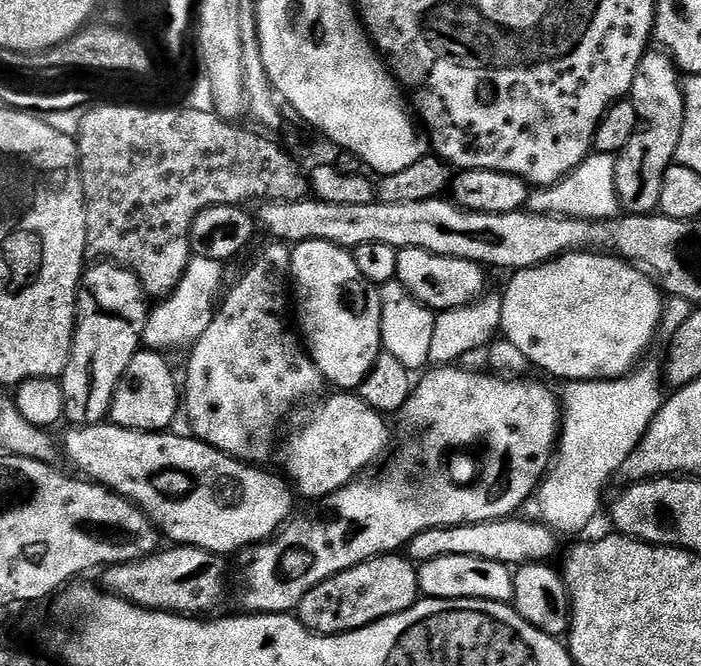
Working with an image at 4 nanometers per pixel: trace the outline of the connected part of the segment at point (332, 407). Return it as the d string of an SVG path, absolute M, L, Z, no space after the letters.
M340 390L332 395L336 396L319 401L321 404L313 410L312 417L284 444L283 471L299 495L301 492L317 498L331 496L368 470L363 468L370 467L392 440L385 413L371 408L351 391Z

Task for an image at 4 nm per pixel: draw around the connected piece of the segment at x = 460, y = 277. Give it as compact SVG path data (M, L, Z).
M402 248L397 254L397 272L395 279L415 300L439 314L452 308L464 308L485 295L484 272L481 265L462 258L446 258L430 254L430 250Z

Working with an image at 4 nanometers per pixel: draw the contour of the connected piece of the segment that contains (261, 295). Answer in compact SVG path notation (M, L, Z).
M268 242L268 245L253 258L252 265L237 278L236 285L230 290L228 288L227 291L223 293L222 299L215 309L215 316L210 322L210 326L207 327L206 332L198 338L196 344L193 345L187 353L187 355L189 355L188 373L182 376L182 408L186 416L188 412L188 424L192 427L192 429L190 429L191 435L197 440L214 446L218 451L225 452L227 456L233 456L235 460L242 460L253 466L263 465L265 463L263 460L271 454L272 439L275 438L276 431L280 428L280 423L291 414L292 407L294 407L295 404L302 403L303 400L310 399L311 396L317 395L316 397L319 397L321 395L319 392L322 391L323 388L326 388L324 375L320 373L318 366L312 360L311 356L308 355L308 349L302 343L301 337L294 327L293 317L290 315L290 288L288 283L291 274L292 248L283 242Z

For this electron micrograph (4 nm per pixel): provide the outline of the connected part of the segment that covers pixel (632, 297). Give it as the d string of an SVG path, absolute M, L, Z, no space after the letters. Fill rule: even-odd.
M585 250L582 252L567 252L564 256L558 256L555 260L548 260L545 264L539 264L533 268L522 268L511 273L512 281L505 286L500 296L502 302L502 318L500 319L500 332L505 336L508 344L518 346L522 354L528 360L533 369L541 368L552 376L557 376L560 382L571 382L574 380L619 380L627 376L641 363L644 351L652 344L652 339L662 328L664 318L665 297L658 287L657 281L645 269L620 259L615 254L609 254L604 250Z

